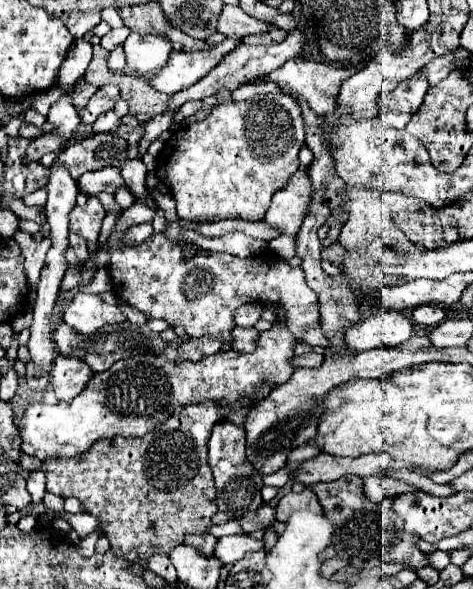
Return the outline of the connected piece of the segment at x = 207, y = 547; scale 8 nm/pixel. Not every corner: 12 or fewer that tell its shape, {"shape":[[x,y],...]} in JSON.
{"shape":[[188,534],[184,544],[212,555],[217,539],[211,535]]}

